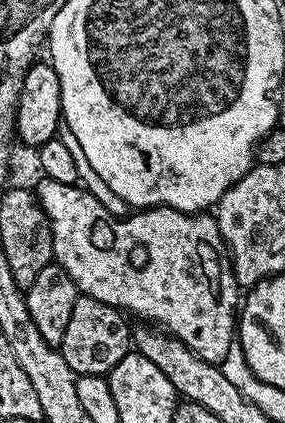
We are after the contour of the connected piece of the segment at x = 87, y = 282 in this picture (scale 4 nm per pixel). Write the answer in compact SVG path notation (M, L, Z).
M42 179L39 185L36 185L36 196L38 204L46 213L46 218L50 221L50 230L52 231L52 257L57 264L64 267L64 271L68 271L68 275L76 283L79 294L96 299L100 303L108 303L114 309L121 309L123 314L131 315L135 313L138 317L147 317L147 322L157 323L171 337L175 337L177 341L182 341L190 350L200 359L204 359L209 365L221 366L224 355L228 355L228 347L235 344L236 341L236 314L240 309L240 286L238 280L234 278L234 270L230 267L222 269L222 261L224 265L224 246L221 240L202 241L202 233L198 230L198 225L193 216L188 213L181 213L175 209L169 209L163 205L134 211L125 219L108 219L106 208L100 203L100 199L96 199L87 189L83 189L78 185L61 185L49 179Z

